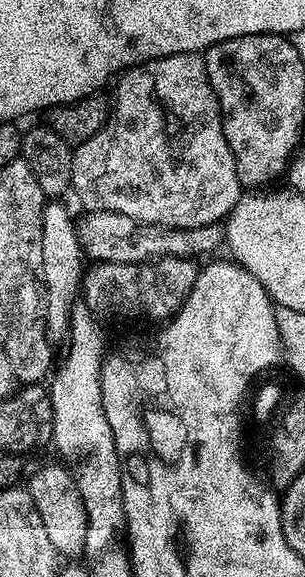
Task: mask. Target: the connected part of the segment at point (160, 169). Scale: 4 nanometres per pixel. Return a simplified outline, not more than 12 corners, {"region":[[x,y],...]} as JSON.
{"region":[[203,54],[119,76],[72,153],[88,211],[227,220],[242,188]]}

